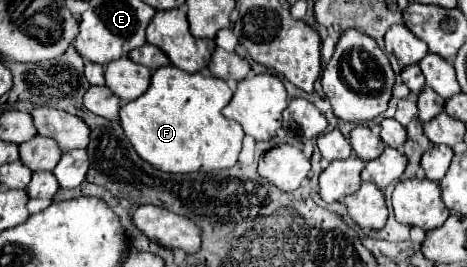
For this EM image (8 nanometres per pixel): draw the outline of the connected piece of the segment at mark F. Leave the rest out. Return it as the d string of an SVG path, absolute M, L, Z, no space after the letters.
M164 66L152 74L150 88L140 98L122 104L120 124L126 138L132 142L134 150L138 152L138 156L148 164L152 164L156 170L172 172L172 174L224 170L236 164L244 138L242 126L222 116L222 108L230 102L230 98L232 98L232 90L220 78L204 76L200 72L188 74L184 70L178 70L176 66Z

